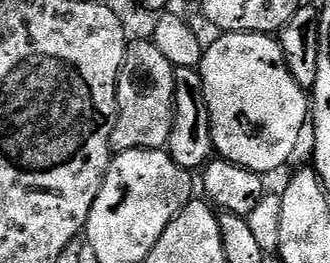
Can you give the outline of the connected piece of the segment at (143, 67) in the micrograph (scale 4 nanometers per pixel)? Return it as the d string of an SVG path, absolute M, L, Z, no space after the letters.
M130 39L125 46L123 66L117 79L117 120L111 130L110 149L114 153L140 148L164 149L169 142L173 125L175 102L174 66L163 58L152 39Z

